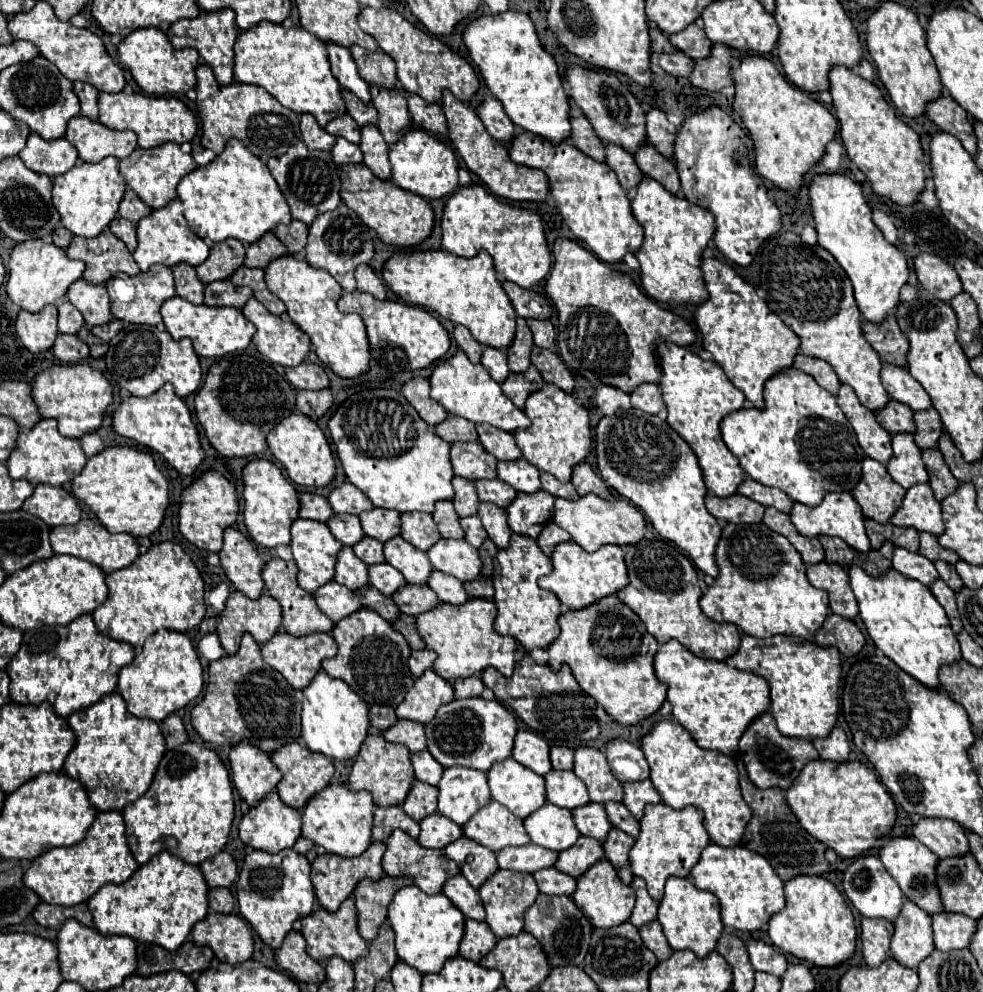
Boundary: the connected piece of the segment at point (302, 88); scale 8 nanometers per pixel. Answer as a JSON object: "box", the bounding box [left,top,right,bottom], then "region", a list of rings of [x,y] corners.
{"box":[235,22,347,128],"region":[[[261,22],[253,30],[241,32],[235,42],[235,80],[265,88],[285,108],[315,116],[321,128],[347,112],[341,84],[337,84],[337,78],[331,74],[325,42],[297,26],[283,28],[279,24]]]}

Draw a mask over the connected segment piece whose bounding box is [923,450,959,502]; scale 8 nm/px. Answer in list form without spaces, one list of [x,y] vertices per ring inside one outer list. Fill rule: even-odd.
[[[925,450],[923,452],[923,462],[927,466],[929,472],[929,486],[935,494],[935,498],[941,502],[945,496],[949,496],[951,492],[957,490],[959,482],[955,476],[951,476],[949,466],[945,464],[945,460],[941,458],[939,450]]]

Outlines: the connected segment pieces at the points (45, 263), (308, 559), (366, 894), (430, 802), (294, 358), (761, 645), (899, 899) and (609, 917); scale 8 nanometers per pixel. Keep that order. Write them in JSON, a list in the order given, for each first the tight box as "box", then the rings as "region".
[{"box":[7,240,85,312],"region":[[[29,240],[15,246],[9,258],[9,280],[7,280],[7,294],[9,298],[19,304],[23,310],[41,312],[47,304],[55,304],[69,286],[83,276],[85,264],[81,260],[71,260],[67,254],[51,242],[43,240]]]},{"box":[291,520,343,592],"region":[[[295,520],[291,526],[291,550],[295,556],[295,562],[299,566],[299,586],[307,592],[315,592],[319,586],[325,586],[327,582],[333,580],[335,576],[335,562],[337,562],[337,554],[343,548],[343,544],[331,534],[331,530],[327,528],[327,524],[321,524],[317,520]]]},{"box":[355,876,413,942],"region":[[[383,876],[381,880],[361,880],[355,888],[355,904],[359,914],[359,934],[363,940],[371,942],[377,938],[379,926],[387,918],[387,904],[393,900],[399,888],[413,884],[411,878],[391,878]]]},{"box":[403,780,437,822],"region":[[[417,780],[413,784],[409,796],[405,798],[403,810],[417,822],[429,814],[435,814],[437,812],[437,788]]]},{"box":[243,298,311,368],"region":[[[255,298],[245,304],[243,314],[257,328],[253,344],[271,362],[293,368],[305,360],[311,350],[311,340],[297,324],[283,320],[281,316],[277,318]]]},{"box":[731,636,841,738],"region":[[[743,636],[741,648],[733,654],[731,664],[749,670],[769,682],[771,714],[783,736],[791,738],[825,738],[837,724],[839,688],[841,688],[841,654],[837,648],[821,648],[809,642],[797,642],[793,636],[753,638]]]},{"box":[843,856,905,920],"region":[[[861,856],[857,858],[843,874],[843,890],[855,910],[865,918],[883,918],[883,920],[897,920],[901,912],[901,904],[905,900],[899,884],[889,876],[885,866],[875,856]]]},{"box":[573,860,635,928],"region":[[[601,860],[597,864],[593,864],[579,880],[577,880],[577,890],[573,894],[575,904],[587,914],[587,918],[591,920],[591,924],[595,928],[613,928],[617,924],[623,924],[629,920],[629,916],[633,914],[633,906],[635,906],[635,890],[631,886],[625,886],[613,864],[609,860]]]}]

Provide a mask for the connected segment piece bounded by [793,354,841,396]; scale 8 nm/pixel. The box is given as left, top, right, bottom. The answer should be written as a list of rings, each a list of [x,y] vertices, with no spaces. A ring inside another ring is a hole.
[[[797,354],[793,366],[795,366],[797,370],[813,376],[819,386],[823,386],[827,392],[831,392],[833,396],[837,396],[841,384],[839,384],[837,374],[833,372],[833,368],[831,368],[825,360],[817,360],[817,358],[809,358],[809,356]]]

